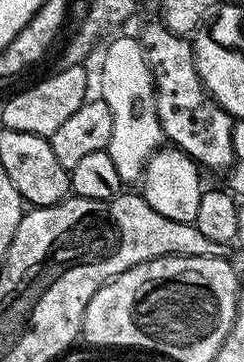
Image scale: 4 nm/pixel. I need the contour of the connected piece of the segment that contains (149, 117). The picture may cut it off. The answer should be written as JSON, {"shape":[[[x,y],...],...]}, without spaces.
{"shape":[[[114,37],[104,49],[99,86],[100,99],[107,103],[113,115],[113,134],[106,148],[110,160],[116,165],[118,175],[124,181],[138,181],[148,159],[160,149],[164,141],[163,130],[156,112],[155,82],[138,37]]]}

